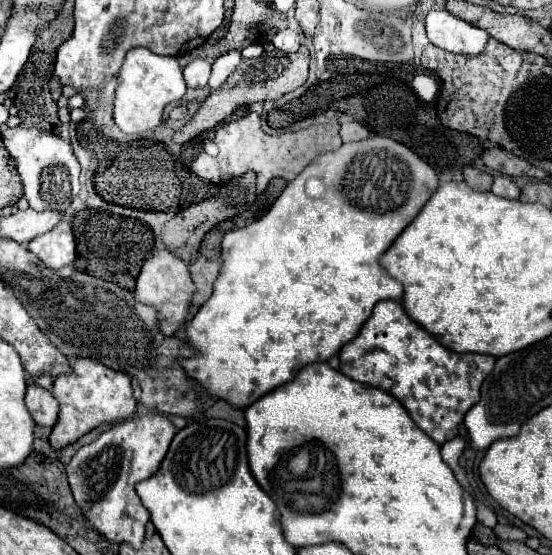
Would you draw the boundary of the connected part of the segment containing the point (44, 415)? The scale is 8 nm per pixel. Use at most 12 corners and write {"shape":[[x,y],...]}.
{"shape":[[30,381],[26,407],[34,421],[54,427],[56,397]]}

